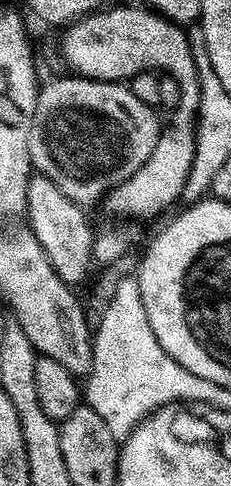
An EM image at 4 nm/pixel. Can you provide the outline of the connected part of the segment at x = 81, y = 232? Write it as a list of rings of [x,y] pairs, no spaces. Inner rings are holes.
[[[39,173],[29,176],[25,207],[28,226],[35,233],[55,271],[71,287],[78,287],[87,278],[88,281],[91,278],[90,271],[94,269],[92,249],[95,234],[83,211],[48,176]]]

